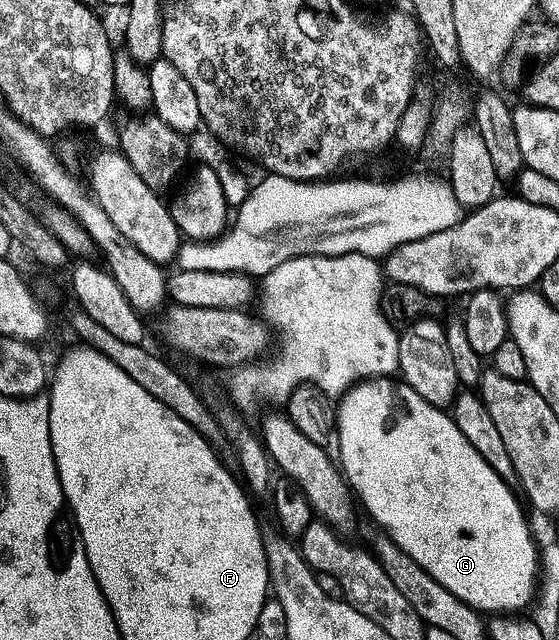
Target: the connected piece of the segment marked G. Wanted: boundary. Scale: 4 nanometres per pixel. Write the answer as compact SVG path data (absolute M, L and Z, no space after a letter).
M369 378L357 382L339 400L336 438L338 446L340 442L338 465L359 505L361 502L384 529L381 531L442 588L485 616L512 616L533 605L541 555L532 539L525 507L517 491L466 440L451 413L431 406L403 380Z

